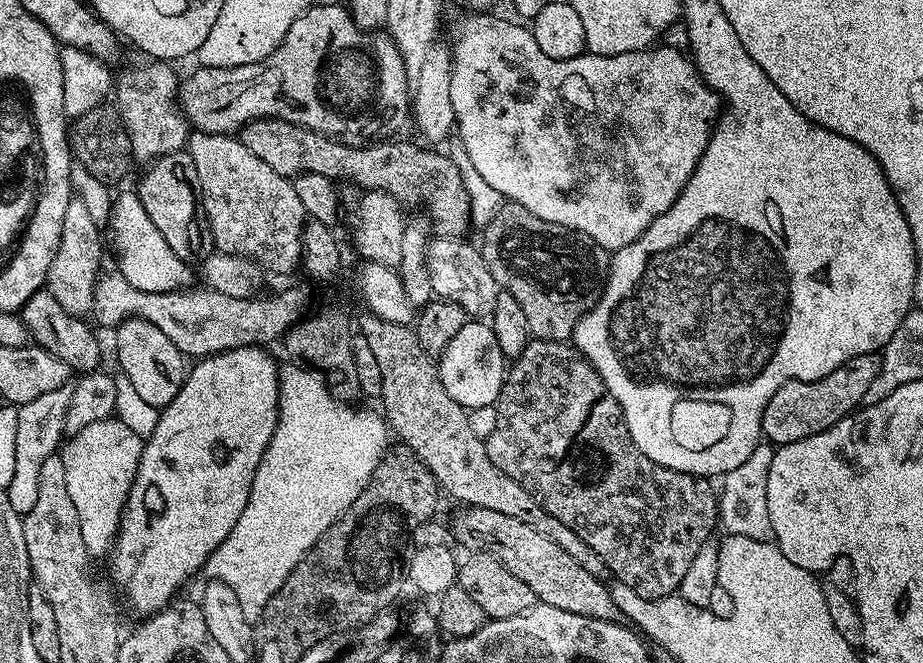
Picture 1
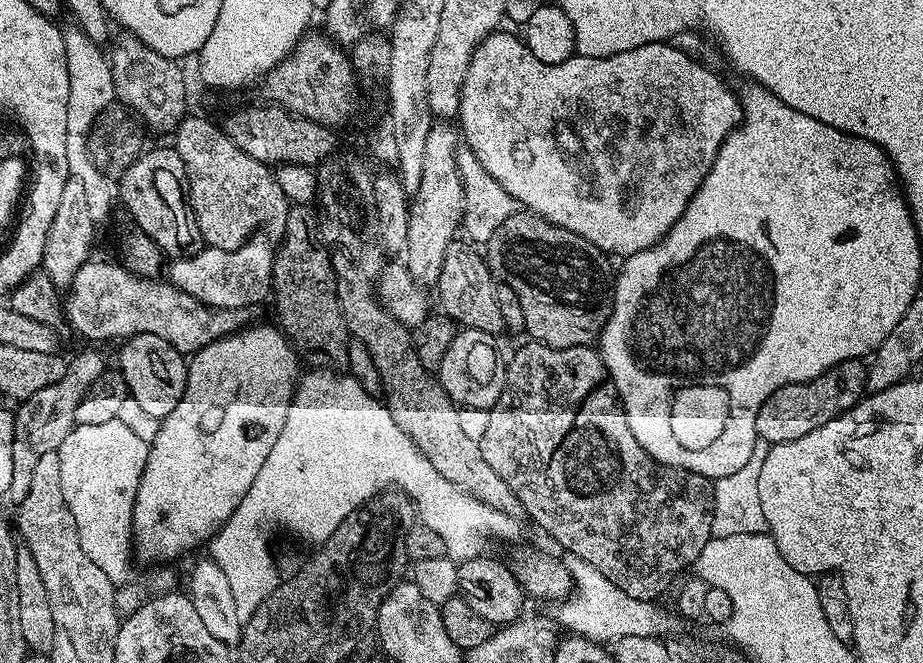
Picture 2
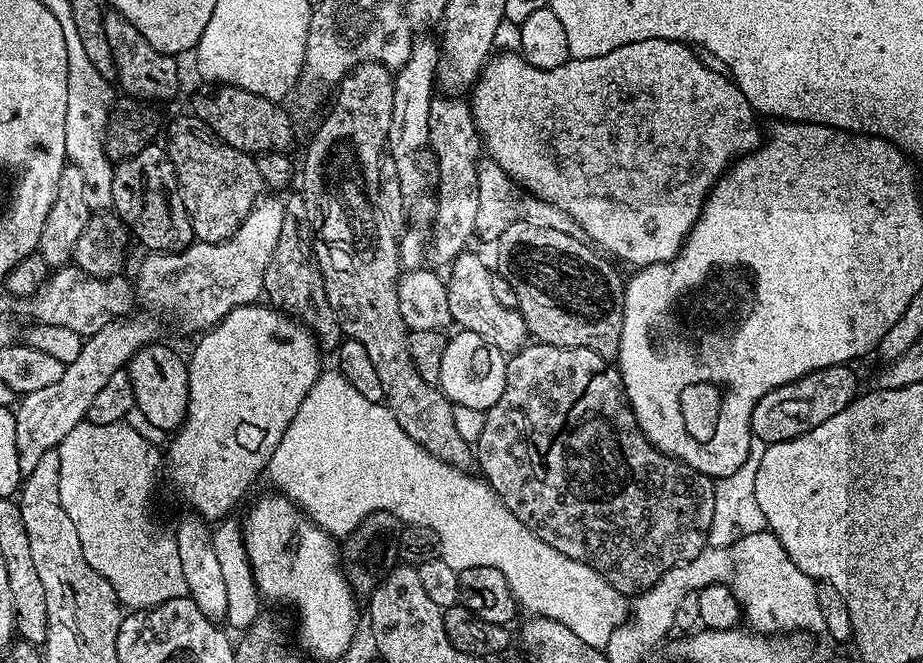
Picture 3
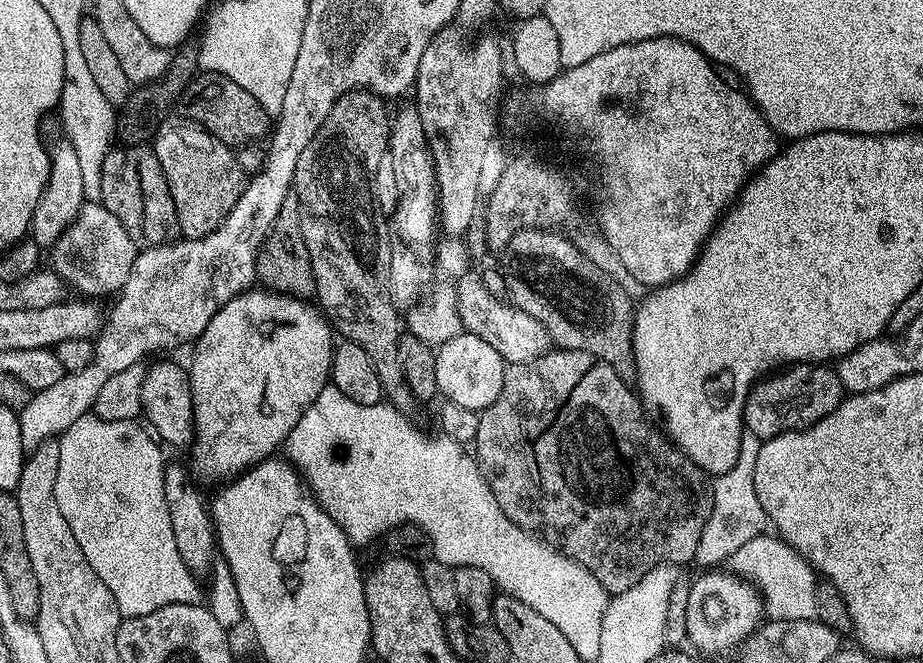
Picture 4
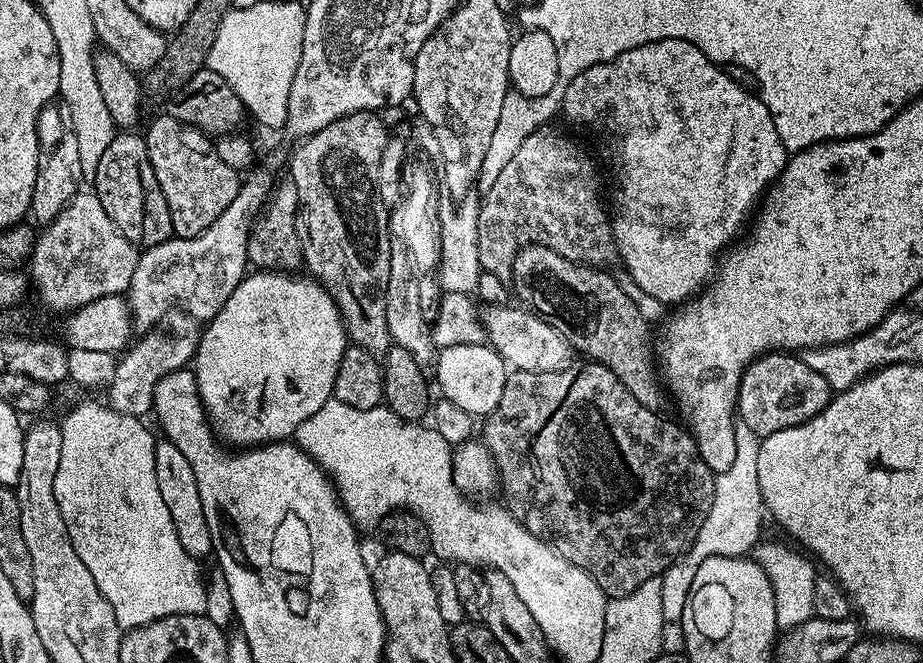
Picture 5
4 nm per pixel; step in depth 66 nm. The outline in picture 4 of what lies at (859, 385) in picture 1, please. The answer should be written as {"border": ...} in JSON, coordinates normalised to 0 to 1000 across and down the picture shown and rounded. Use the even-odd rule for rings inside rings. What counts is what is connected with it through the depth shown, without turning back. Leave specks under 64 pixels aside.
{"border":[[[893,546],[849,552],[820,573],[815,587],[810,590],[808,612],[806,614],[806,646],[816,652],[824,667],[836,664],[839,659],[853,652],[867,652],[870,646],[886,638],[892,627],[899,626],[915,602],[914,582],[908,570],[905,554]]]}

